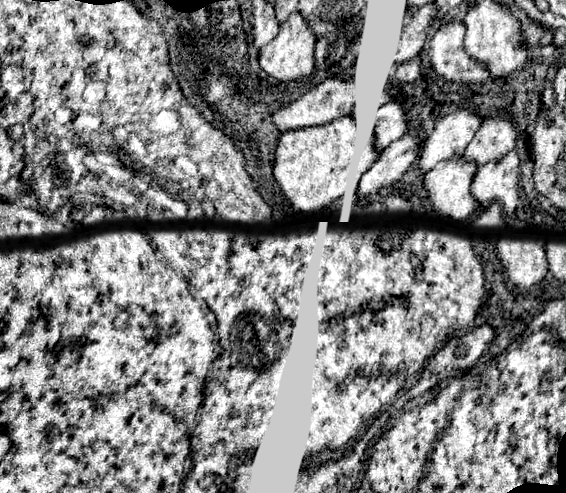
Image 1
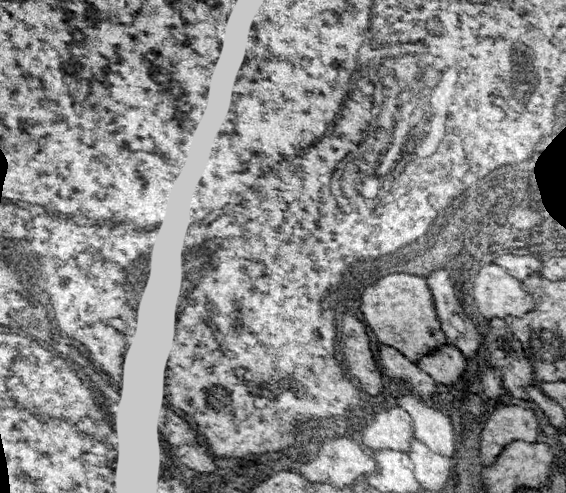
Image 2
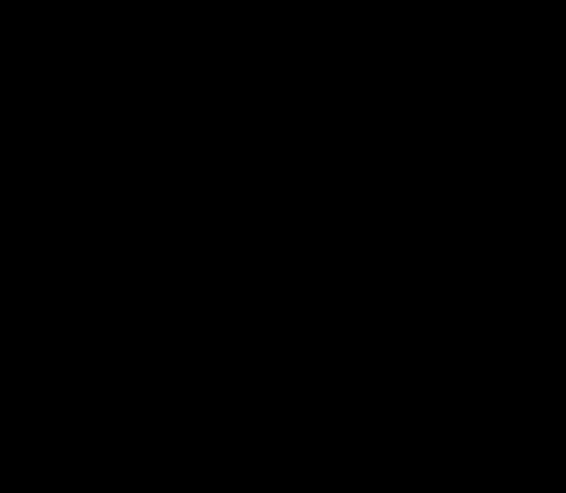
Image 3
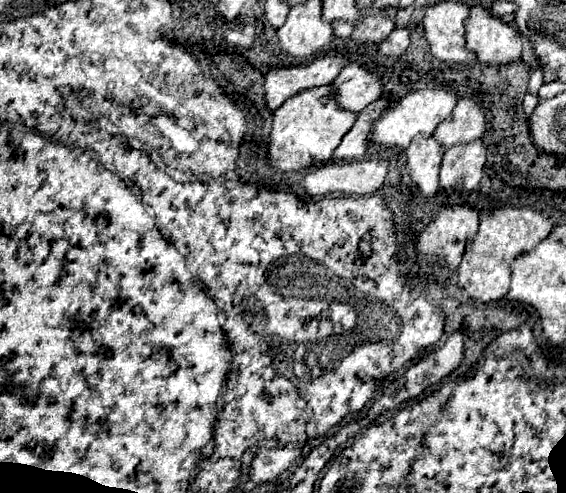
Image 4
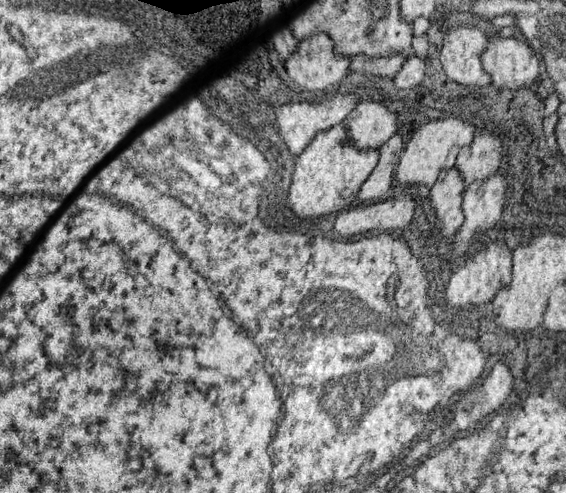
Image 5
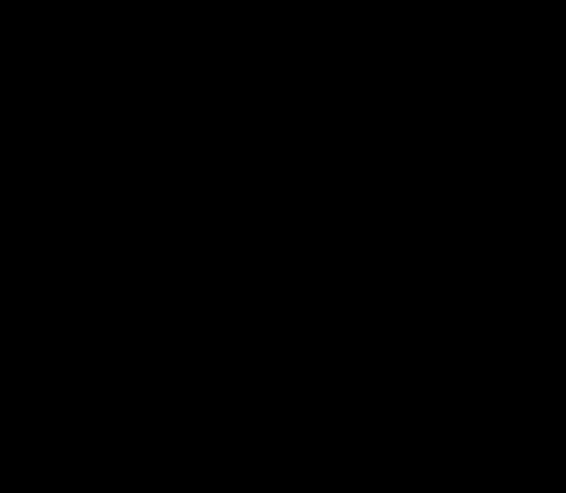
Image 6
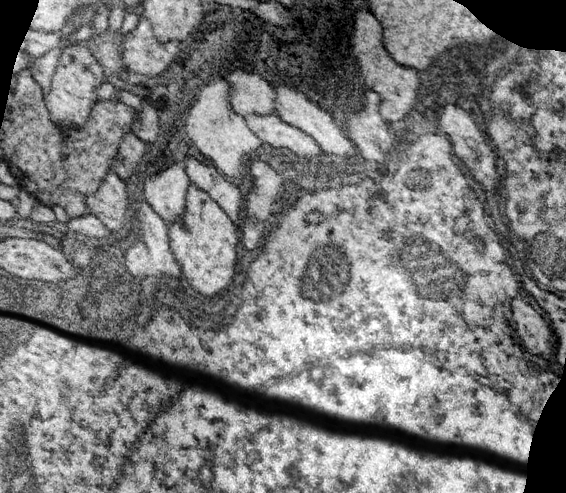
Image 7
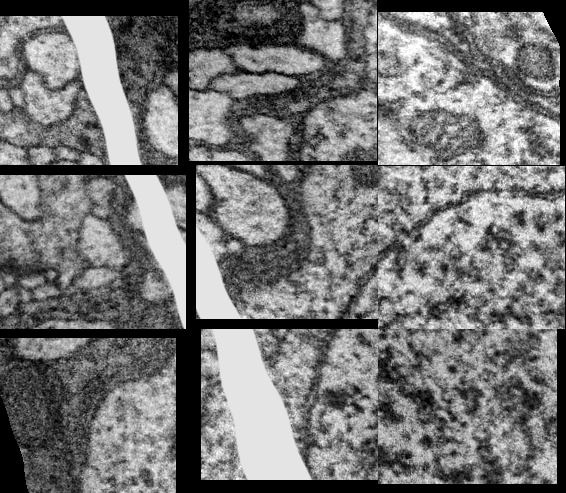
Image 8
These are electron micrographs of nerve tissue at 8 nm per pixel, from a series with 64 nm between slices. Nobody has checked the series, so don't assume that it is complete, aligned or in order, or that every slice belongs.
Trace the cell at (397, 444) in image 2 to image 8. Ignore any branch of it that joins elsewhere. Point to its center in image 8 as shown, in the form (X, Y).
(240, 85)

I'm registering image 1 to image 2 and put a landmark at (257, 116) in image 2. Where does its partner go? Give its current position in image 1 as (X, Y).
(110, 269)

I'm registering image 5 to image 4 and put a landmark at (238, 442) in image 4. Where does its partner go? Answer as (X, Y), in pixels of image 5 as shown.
(289, 481)

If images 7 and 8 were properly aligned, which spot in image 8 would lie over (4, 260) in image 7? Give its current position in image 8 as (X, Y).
(17, 352)

